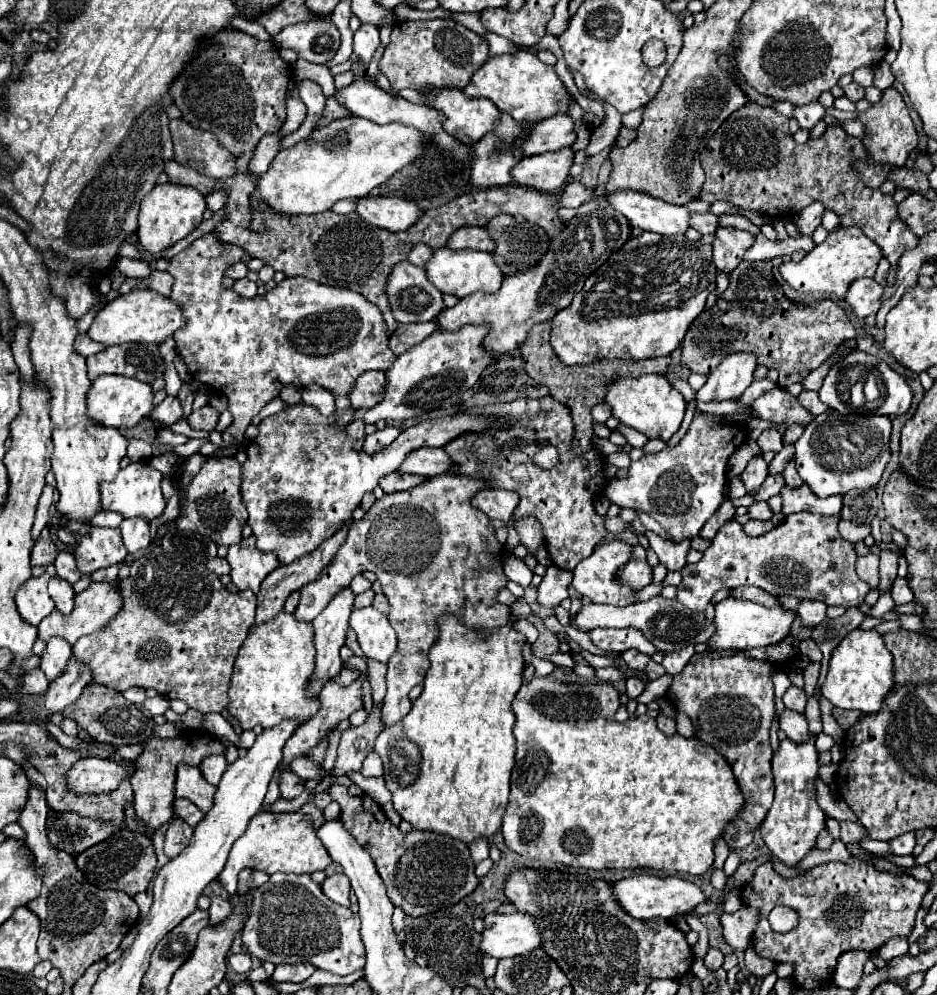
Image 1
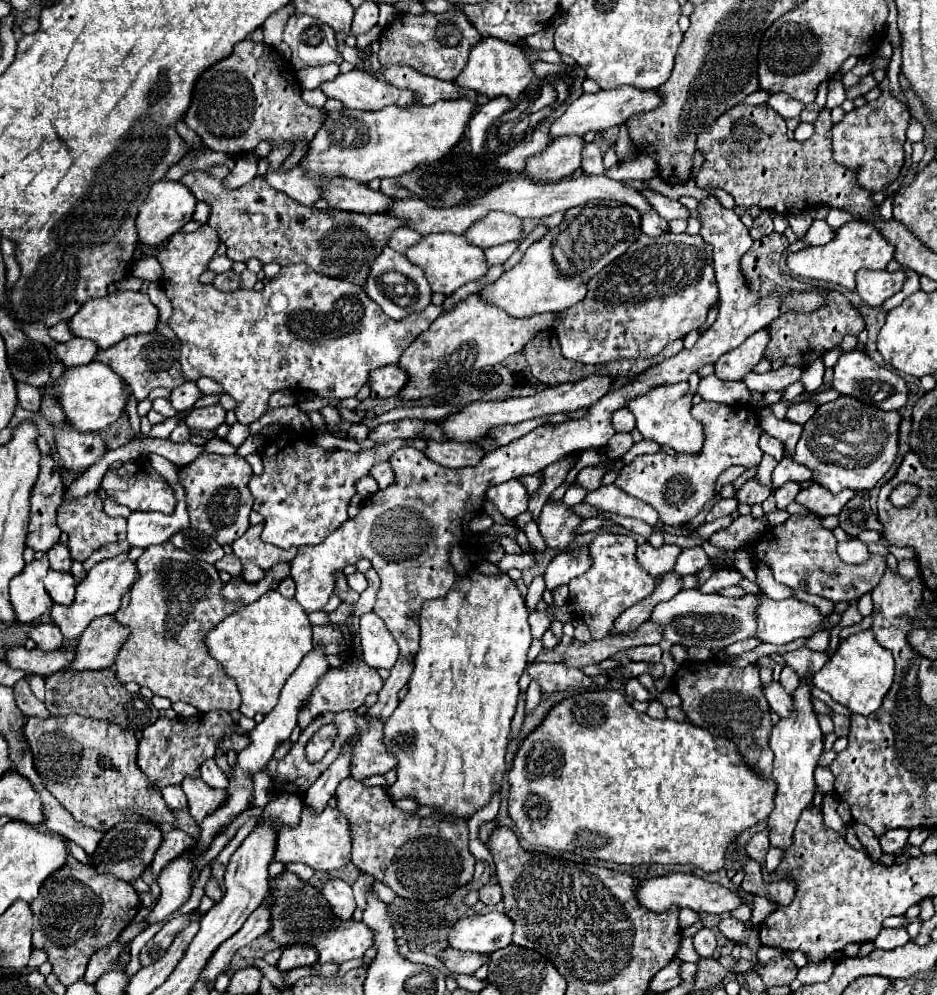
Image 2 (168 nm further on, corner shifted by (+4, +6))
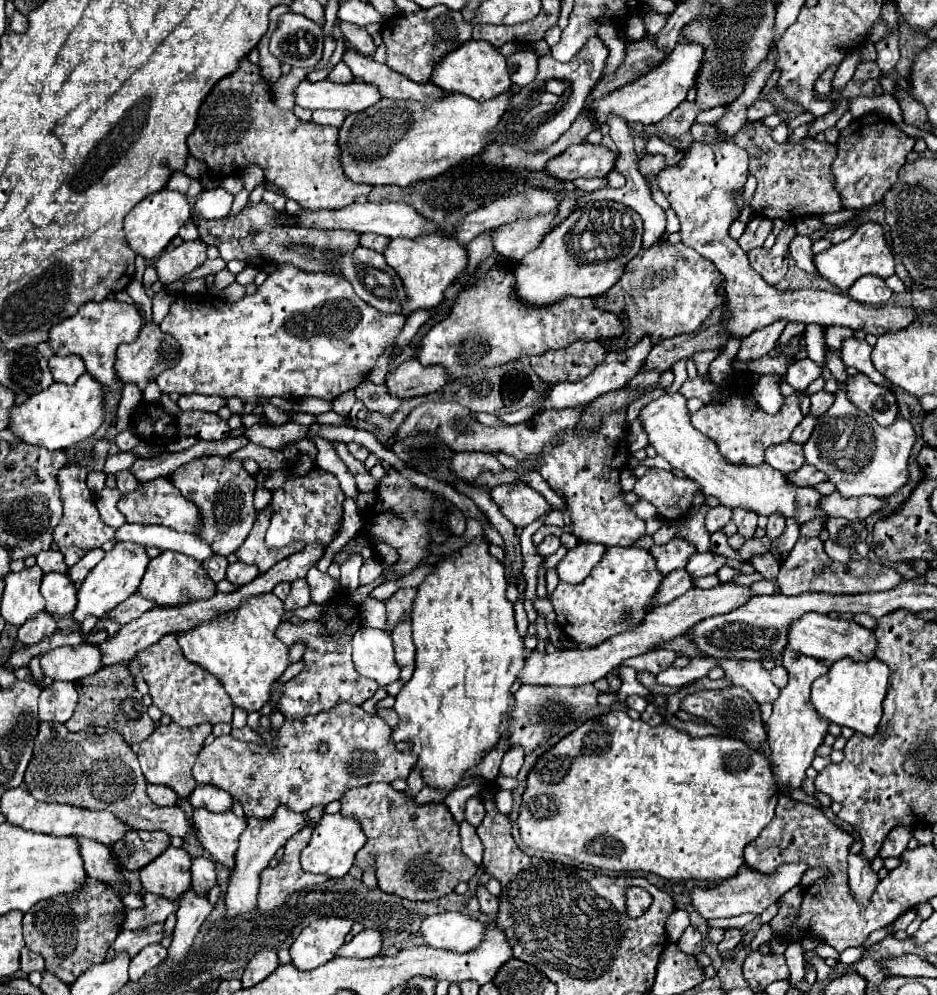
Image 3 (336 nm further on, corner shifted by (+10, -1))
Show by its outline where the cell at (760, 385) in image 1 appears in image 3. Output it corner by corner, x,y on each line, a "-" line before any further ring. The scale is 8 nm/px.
805,358
805,360
795,360
795,362
789,366
787,374
785,374
785,382
791,384
795,390
805,390
805,388
807,388
813,380
817,380
821,374
823,374
823,368
821,368
817,362
809,360
809,358

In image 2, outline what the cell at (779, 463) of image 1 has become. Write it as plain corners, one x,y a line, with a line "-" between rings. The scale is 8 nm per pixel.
769,407
759,409
759,415
761,415
761,427
763,427
763,431
773,435
775,439
779,439
783,443
785,451
787,451
787,457
791,457
803,427
797,425
797,423
791,423
787,419
777,419

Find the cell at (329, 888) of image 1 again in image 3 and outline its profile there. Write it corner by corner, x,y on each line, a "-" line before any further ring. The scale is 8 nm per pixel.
319,918
311,922
293,942
291,958
299,970
313,970
335,958
351,930
351,920

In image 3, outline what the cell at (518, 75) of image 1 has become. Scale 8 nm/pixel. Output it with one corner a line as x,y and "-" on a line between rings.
469,40
457,46
457,50
445,54
445,58
441,58
441,62
435,66
431,82
441,86
445,92
461,92
479,102
491,100
511,88
505,56
499,54
497,48
489,46
489,42
481,40

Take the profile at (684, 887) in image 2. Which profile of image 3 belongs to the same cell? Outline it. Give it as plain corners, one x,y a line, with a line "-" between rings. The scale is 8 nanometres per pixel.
803,862
799,864
781,864
775,872
771,874
761,874
759,870
753,870
749,866
741,868
737,876
723,880
717,888
707,890
707,888
695,888
691,894
693,906
695,910
705,918
731,918
731,916
739,916
745,912
753,912
753,914
761,914
767,906
775,904
785,892
789,892
793,886
801,884
803,874
809,870
809,866
805,866

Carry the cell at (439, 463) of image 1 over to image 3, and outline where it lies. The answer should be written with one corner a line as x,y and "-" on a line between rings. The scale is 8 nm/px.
459,452
451,460
451,470
463,480
473,480
483,472
501,472
503,466
493,454
485,452

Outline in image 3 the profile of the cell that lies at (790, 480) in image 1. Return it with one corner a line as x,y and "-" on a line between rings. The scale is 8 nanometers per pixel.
771,514
769,524
767,524
767,536
771,540
775,540
775,538
779,538
783,534
783,530
785,530
785,518
779,516
779,514

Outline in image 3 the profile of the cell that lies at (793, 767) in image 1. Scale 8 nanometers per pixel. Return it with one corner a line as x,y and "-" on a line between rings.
785,650
783,652
783,666
789,672
789,684
779,692
777,702
773,702
773,714
767,722
767,740
771,746
771,766
773,766
773,774
775,774
775,782
779,786
779,790
783,792
783,784
789,784
789,788
799,788
803,778
805,778
805,770
811,766
813,758
815,758
815,750
817,746
823,742
825,734
829,732
829,722
825,722
823,718
817,716
817,712
813,710
813,704
809,700
809,692
811,692
811,684
829,672
829,666
821,660
809,658
805,654
797,654
793,650

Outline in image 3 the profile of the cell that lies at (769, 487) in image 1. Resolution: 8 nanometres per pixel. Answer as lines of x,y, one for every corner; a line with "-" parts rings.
805,464
801,470
793,472
793,474
787,474
789,482
797,484
797,486
817,486
819,482
825,482
825,474
821,474
815,466
809,466

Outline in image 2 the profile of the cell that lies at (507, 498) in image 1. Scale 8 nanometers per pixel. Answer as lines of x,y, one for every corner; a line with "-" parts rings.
507,481
507,483
501,483
501,485
491,487
487,491
485,499
489,503
493,503
503,513
505,519
513,519
519,513
525,513
527,511
529,495
527,495
525,487
519,481

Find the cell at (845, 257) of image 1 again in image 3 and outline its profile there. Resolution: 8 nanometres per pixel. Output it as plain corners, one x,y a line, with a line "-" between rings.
873,220
863,222
849,240
833,244
829,250
817,254
815,266
817,266
817,274
821,274
823,278
833,282
841,292
847,292
849,286
865,274
873,274
879,278
889,278
895,274
895,258
885,240
885,232
883,232
881,224
877,224

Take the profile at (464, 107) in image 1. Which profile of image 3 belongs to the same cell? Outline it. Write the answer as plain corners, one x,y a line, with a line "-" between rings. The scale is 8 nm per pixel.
345,50
343,62
351,68
355,78
373,84
381,90
385,98
407,98
407,100
419,100
419,102
435,102
445,96
445,92
435,86
433,82
413,82
395,70
391,70
387,64
375,62
371,56
363,56
355,50

